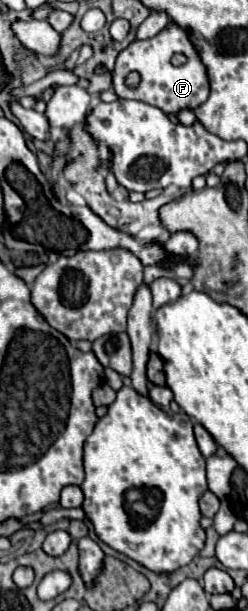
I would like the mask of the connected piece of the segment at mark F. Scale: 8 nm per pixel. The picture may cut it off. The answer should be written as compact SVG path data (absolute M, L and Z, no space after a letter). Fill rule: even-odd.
M169 21L169 25L159 31L155 37L145 41L133 41L125 51L119 53L113 87L121 99L137 99L149 105L155 105L167 113L177 113L179 109L197 109L209 97L209 75L205 73L205 65L201 65L201 57L197 57L197 49L189 41L189 33L181 29L181 25ZM173 53L187 55L187 63L183 67L173 67ZM129 73L139 73L139 85L127 87L125 79Z

